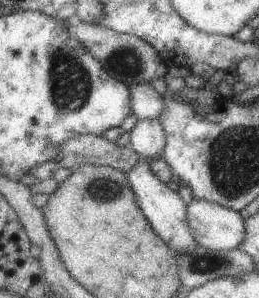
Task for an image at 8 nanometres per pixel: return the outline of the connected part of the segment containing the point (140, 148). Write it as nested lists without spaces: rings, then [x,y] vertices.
[[[159,119],[139,120],[130,132],[129,146],[143,158],[152,160],[162,157],[166,139],[164,127]]]

